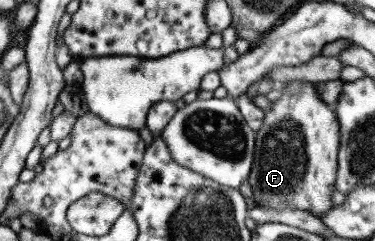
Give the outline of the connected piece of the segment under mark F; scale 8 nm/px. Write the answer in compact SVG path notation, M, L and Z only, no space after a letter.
M292 81L276 84L281 97L270 103L270 110L263 113L262 126L255 131L253 160L248 175L248 185L252 189L255 205L271 207L282 211L285 207L307 211L317 218L332 206L330 194L334 189L337 169L337 151L339 146L339 129L336 115L324 104L312 83Z

